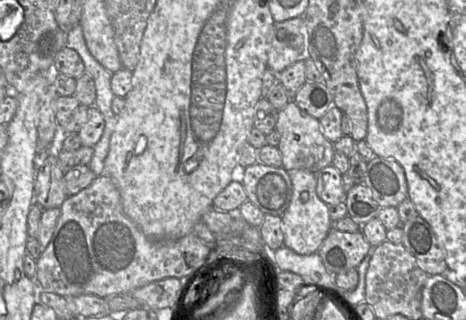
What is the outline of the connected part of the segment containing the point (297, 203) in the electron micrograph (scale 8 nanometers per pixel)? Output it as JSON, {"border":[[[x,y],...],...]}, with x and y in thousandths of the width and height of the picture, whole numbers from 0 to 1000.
{"border":[[[644,528],[618,531],[618,544],[624,556],[629,600],[622,638],[603,675],[609,769],[642,797],[672,794],[685,781],[706,722],[717,706],[706,672],[706,644],[689,625],[678,600],[678,544]]]}

